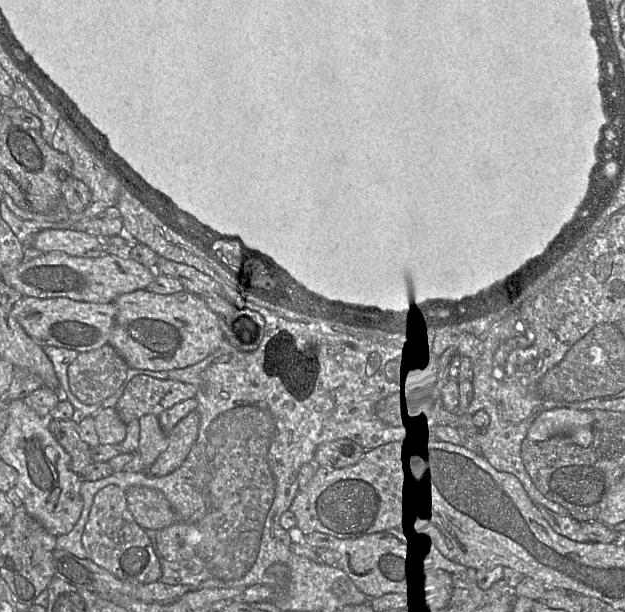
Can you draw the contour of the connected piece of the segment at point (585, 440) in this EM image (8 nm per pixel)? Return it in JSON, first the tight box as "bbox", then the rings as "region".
{"bbox":[527,408,594,447],"region":[[[554,408],[536,417],[528,430],[527,439],[541,442],[554,436],[566,435],[577,445],[588,447],[594,439],[593,421],[592,411]]]}

